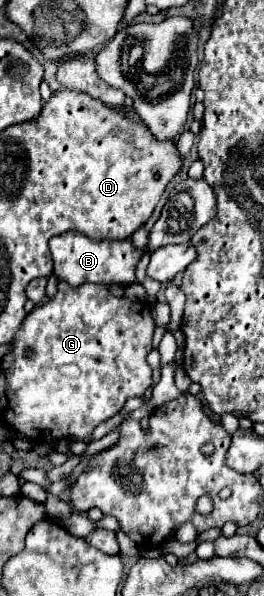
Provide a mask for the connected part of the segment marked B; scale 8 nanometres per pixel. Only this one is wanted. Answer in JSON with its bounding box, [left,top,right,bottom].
[49,231,147,287]

